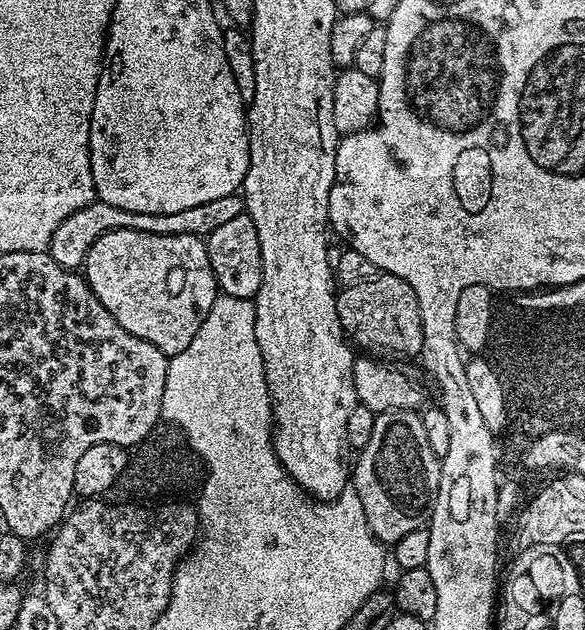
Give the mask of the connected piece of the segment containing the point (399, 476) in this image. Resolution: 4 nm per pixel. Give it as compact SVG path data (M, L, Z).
M415 411L379 413L370 442L359 449L357 456L360 457L356 464L354 460L350 480L358 498L362 498L366 522L381 544L396 545L406 534L423 529L431 521L438 494L441 457L430 450L426 426Z

